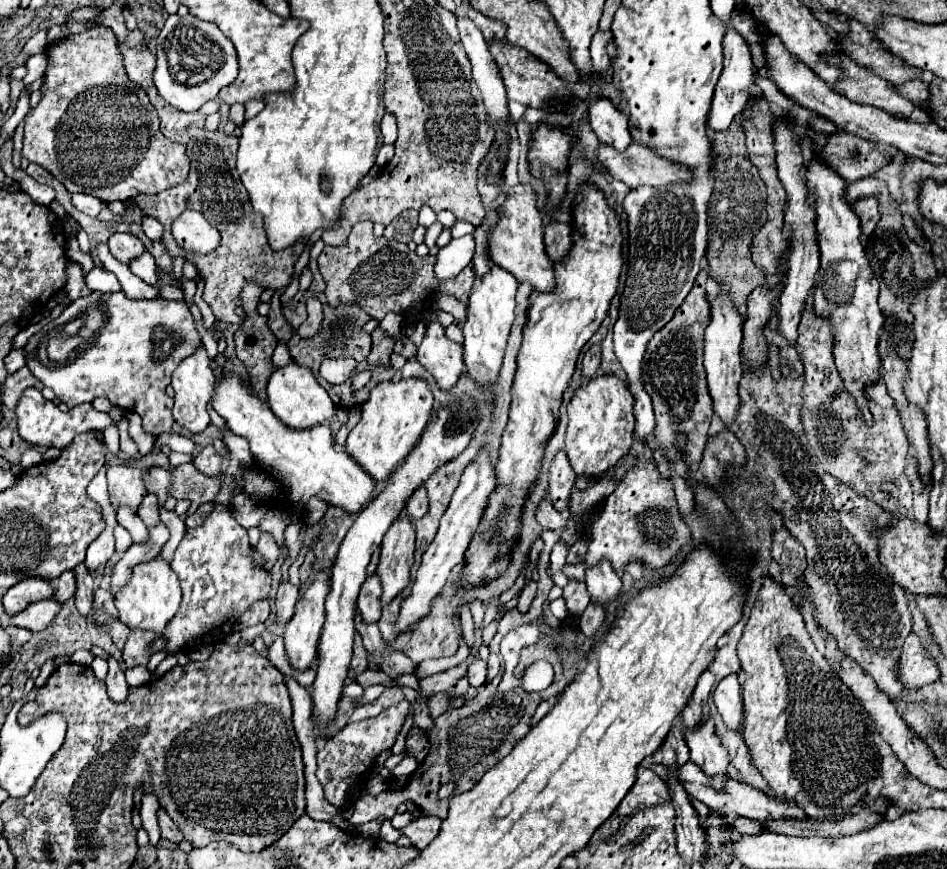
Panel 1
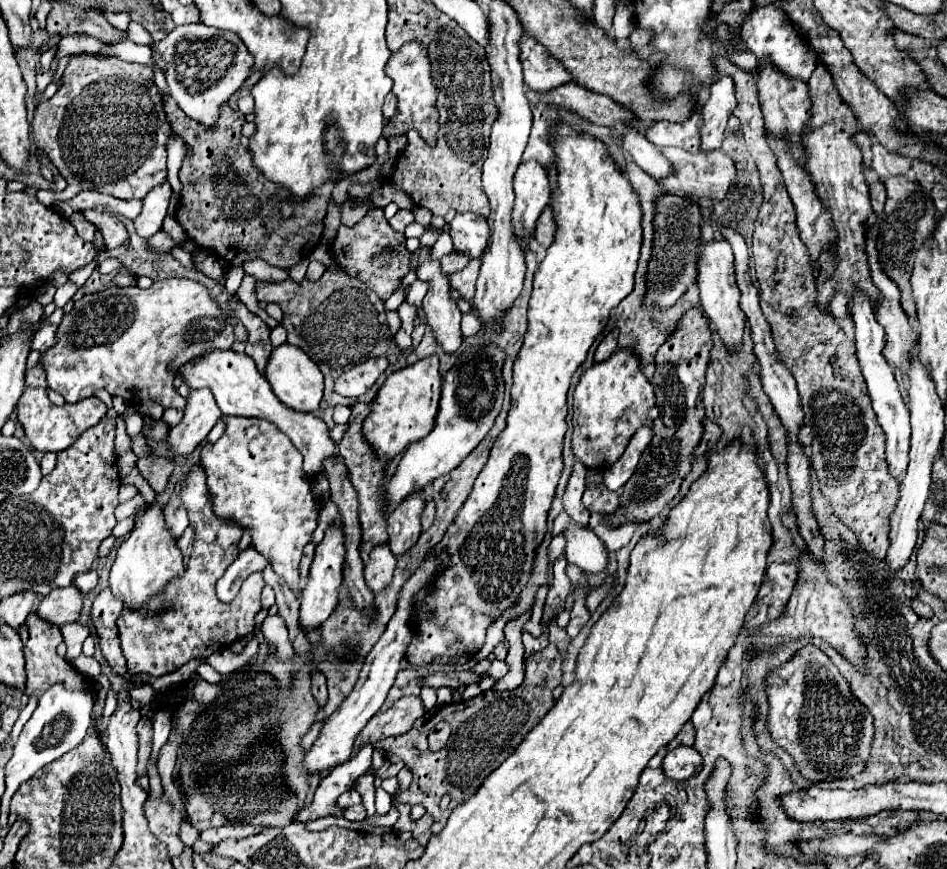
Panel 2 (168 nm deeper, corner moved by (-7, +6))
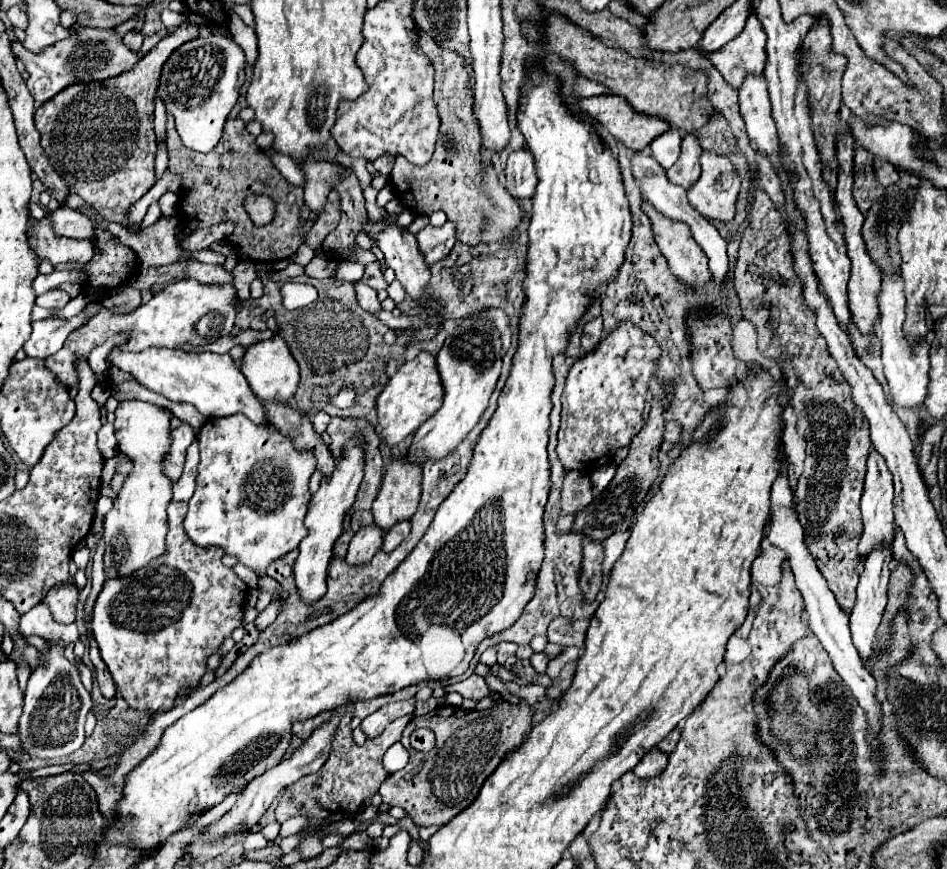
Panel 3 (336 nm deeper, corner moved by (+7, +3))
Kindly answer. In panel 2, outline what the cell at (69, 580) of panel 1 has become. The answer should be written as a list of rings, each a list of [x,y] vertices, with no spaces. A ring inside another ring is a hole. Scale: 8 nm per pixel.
[[[95,571],[79,573],[77,579],[75,579],[75,587],[77,587],[81,593],[89,593],[95,585],[97,585],[97,573],[95,573]]]

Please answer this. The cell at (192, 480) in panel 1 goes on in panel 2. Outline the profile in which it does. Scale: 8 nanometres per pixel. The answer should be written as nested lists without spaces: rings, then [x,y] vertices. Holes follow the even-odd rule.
[[[149,455],[149,457],[139,457],[137,459],[137,469],[143,475],[143,479],[155,489],[157,495],[165,493],[167,489],[167,481],[169,475],[173,471],[173,461],[157,457],[157,455]]]

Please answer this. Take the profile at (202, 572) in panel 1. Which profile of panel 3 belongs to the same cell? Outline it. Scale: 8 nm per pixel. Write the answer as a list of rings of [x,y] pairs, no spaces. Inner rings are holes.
[[[172,501],[169,512],[167,552],[153,564],[121,580],[105,580],[103,590],[93,608],[91,628],[117,690],[135,710],[165,712],[173,706],[181,688],[193,686],[207,672],[207,656],[211,656],[235,628],[243,626],[243,608],[247,584],[237,574],[221,564],[221,548],[201,548],[193,544],[183,528],[188,502]]]

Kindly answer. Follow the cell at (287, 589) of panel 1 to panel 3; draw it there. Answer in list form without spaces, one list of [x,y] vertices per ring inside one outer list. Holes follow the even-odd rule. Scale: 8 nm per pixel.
[[[237,414],[237,416],[227,416],[227,418],[221,418],[221,420],[207,420],[201,428],[201,432],[197,434],[197,440],[199,440],[199,448],[201,448],[201,462],[199,462],[199,474],[197,474],[197,488],[195,488],[195,494],[193,498],[189,500],[189,510],[187,510],[187,516],[185,516],[185,532],[189,534],[189,538],[199,544],[199,546],[219,546],[223,548],[227,554],[231,556],[237,556],[237,560],[251,568],[253,572],[257,574],[265,574],[269,564],[275,562],[277,558],[285,556],[287,552],[295,550],[301,540],[305,538],[305,526],[303,526],[303,518],[307,514],[307,506],[309,506],[309,500],[311,500],[311,494],[309,494],[309,478],[311,474],[315,472],[315,458],[311,452],[297,452],[291,444],[291,440],[281,434],[279,430],[275,428],[261,428],[257,424],[253,424],[249,418]]]

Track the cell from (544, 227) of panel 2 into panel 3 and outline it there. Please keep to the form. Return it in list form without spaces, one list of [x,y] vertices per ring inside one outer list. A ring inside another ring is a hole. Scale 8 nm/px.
[[[417,28],[417,32],[419,46],[435,68],[433,100],[439,110],[441,126],[433,158],[425,166],[409,164],[403,156],[397,156],[393,172],[389,176],[397,200],[407,210],[421,216],[429,216],[435,210],[443,210],[447,214],[447,220],[457,224],[457,236],[463,244],[475,246],[479,242],[505,240],[521,224],[523,210],[521,204],[501,186],[495,170],[489,172],[489,176],[481,176],[481,168],[477,168],[481,138],[477,132],[477,118],[473,114],[473,92],[465,60],[457,52],[439,46],[421,28]],[[481,220],[489,220],[489,232],[481,234]]]

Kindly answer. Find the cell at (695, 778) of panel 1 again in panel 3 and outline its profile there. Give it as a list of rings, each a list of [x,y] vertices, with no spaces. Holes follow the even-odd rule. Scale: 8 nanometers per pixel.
[[[651,750],[649,754],[643,756],[643,760],[633,768],[633,774],[639,778],[651,778],[659,776],[669,764],[669,756],[661,750]]]

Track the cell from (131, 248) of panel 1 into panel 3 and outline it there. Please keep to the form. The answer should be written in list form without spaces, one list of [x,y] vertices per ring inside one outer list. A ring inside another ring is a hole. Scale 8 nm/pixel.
[[[61,206],[51,214],[55,232],[61,236],[69,236],[69,238],[77,238],[77,240],[95,240],[95,230],[97,224],[95,220],[91,220],[89,216],[81,214],[79,210]]]

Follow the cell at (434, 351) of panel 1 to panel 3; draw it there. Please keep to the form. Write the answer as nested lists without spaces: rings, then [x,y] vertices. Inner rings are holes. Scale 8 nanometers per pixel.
[[[367,224],[365,232],[371,234],[381,252],[385,254],[385,262],[395,270],[395,278],[407,290],[407,294],[419,302],[427,296],[427,286],[431,280],[429,264],[417,246],[415,234],[409,234],[393,224]]]

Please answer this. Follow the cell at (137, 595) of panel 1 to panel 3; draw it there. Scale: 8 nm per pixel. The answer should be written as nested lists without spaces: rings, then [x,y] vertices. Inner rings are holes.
[[[121,402],[115,410],[115,438],[135,468],[125,480],[111,512],[105,516],[105,576],[123,578],[145,568],[151,560],[165,554],[167,506],[171,502],[171,480],[161,470],[163,456],[171,444],[171,414],[149,402]]]

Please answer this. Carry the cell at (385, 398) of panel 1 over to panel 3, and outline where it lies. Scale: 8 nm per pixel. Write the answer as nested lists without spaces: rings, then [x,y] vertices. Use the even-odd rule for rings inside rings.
[[[429,352],[417,354],[413,360],[407,360],[385,384],[383,392],[377,396],[377,426],[381,428],[381,438],[395,446],[413,434],[433,412],[441,408],[441,382],[437,376],[435,358]]]

